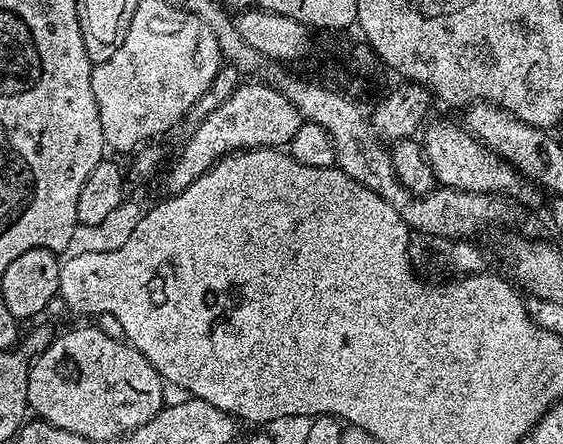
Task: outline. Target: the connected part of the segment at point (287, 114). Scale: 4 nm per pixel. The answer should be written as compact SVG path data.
M252 79L249 83L242 83L206 119L195 122L192 134L184 141L176 162L167 166L164 177L165 194L175 195L181 193L194 179L198 179L210 167L214 167L229 153L238 153L245 149L280 149L286 147L298 135L298 127L302 124L302 118L298 107L286 99L277 89L271 85L265 85L259 79Z

